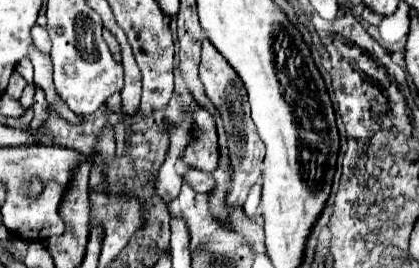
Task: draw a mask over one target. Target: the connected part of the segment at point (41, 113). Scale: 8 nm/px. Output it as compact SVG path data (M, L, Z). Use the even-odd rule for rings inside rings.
M37 87L37 93L35 93L35 103L33 103L34 117L30 122L30 125L26 129L29 133L33 133L39 128L47 119L49 119L49 113L47 113L47 101L45 101L45 95L43 91Z

